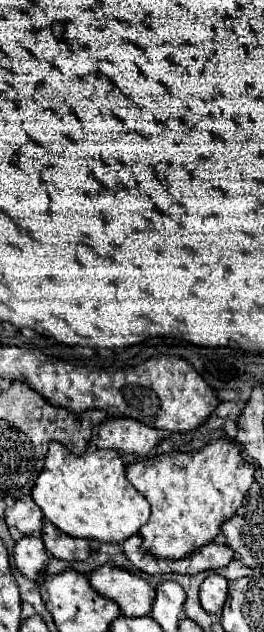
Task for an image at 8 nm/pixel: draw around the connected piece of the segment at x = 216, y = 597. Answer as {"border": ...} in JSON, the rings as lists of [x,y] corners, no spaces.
{"border":[[[213,573],[201,585],[201,607],[207,613],[219,613],[227,599],[227,579]]]}

